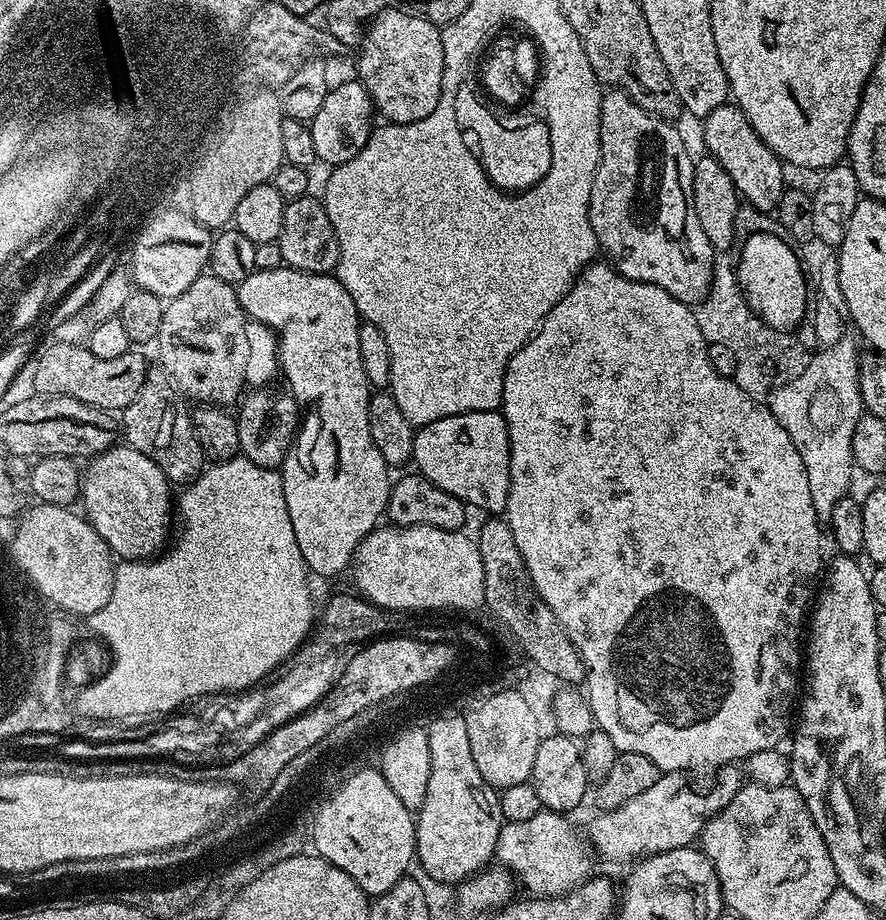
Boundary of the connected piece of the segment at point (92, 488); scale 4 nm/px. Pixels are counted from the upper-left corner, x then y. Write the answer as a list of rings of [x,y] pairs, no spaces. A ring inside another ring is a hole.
[[[127,446],[108,448],[89,464],[92,465],[89,466],[88,472],[86,468],[82,476],[82,512],[88,523],[94,526],[94,530],[98,530],[98,534],[107,542],[113,553],[125,561],[139,562],[163,553],[169,543],[168,515],[174,512],[174,492],[172,496],[173,489],[162,470],[158,470],[158,466],[150,462],[146,454]]]

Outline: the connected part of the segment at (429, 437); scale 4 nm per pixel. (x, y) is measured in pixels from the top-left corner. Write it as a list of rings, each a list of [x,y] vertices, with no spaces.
[[[503,411],[494,412],[463,412],[457,416],[450,418],[438,418],[438,422],[430,422],[429,424],[417,427],[412,438],[412,458],[411,463],[416,464],[415,471],[421,476],[425,476],[430,482],[434,482],[434,486],[438,486],[442,490],[446,490],[446,494],[454,494],[454,498],[458,498],[469,509],[481,508],[482,511],[488,512],[484,514],[500,514],[507,509],[508,491],[510,490],[510,442],[508,441],[508,423],[504,420]]]

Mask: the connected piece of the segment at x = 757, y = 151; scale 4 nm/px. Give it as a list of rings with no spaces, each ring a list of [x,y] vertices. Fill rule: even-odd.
[[[726,102],[721,108],[715,108],[710,115],[703,117],[702,124],[707,155],[713,156],[722,170],[730,174],[737,193],[747,203],[759,211],[771,213],[779,205],[786,187],[786,168],[780,157],[766,146],[766,142],[762,142],[762,138],[758,138],[754,126],[750,126],[746,114],[735,103]]]

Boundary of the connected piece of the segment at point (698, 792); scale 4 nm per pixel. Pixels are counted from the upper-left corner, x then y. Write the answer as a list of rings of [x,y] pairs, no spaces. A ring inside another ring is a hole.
[[[733,762],[725,764],[723,768],[715,769],[714,776],[716,776],[716,780],[704,785],[691,784],[688,781],[689,777],[682,772],[663,773],[658,778],[658,782],[654,782],[654,786],[650,786],[650,790],[638,794],[638,798],[630,798],[630,802],[626,802],[622,806],[599,813],[600,817],[592,824],[591,847],[598,852],[600,848],[601,854],[608,860],[632,860],[631,862],[639,862],[649,856],[657,856],[672,849],[689,847],[703,832],[704,825],[712,817],[718,815],[742,787],[742,768],[739,763]]]

